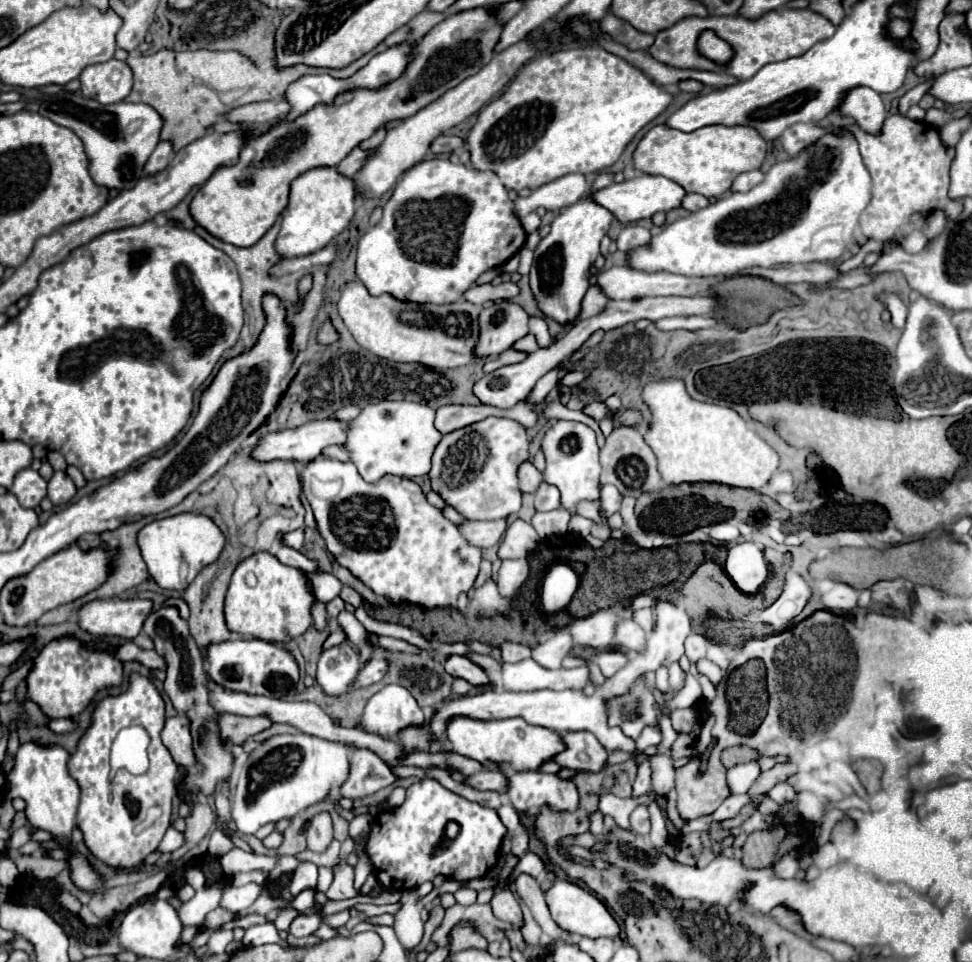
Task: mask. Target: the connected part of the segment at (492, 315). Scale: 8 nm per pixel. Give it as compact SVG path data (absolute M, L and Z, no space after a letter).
M498 301L480 311L478 325L480 337L474 347L474 357L500 355L528 335L528 313L514 301Z

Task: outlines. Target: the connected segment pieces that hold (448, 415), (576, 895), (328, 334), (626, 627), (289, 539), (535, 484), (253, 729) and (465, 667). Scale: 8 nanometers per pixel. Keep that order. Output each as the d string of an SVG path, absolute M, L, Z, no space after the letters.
M446 405L446 407L440 407L436 411L436 429L446 435L446 433L468 427L468 425L472 425L472 423L484 419L484 417L490 417L490 415L506 417L510 413L506 413L504 409L490 407L490 405L478 405L478 407L472 407L472 405Z
M556 881L548 891L546 891L546 903L550 907L552 919L566 931L582 935L582 937L618 937L620 933L620 925L616 923L616 919L610 915L610 911L606 909L606 905L590 891L582 889L576 883L570 881Z
M326 319L326 321L324 321L324 325L320 327L320 331L318 331L316 339L318 339L318 343L320 343L320 345L332 345L332 343L340 341L340 333L338 333L338 329L332 325L332 321L330 321L330 319Z
M620 619L616 623L614 643L618 643L620 647L624 645L630 651L644 651L644 647L646 647L646 633L642 631L642 627L638 623Z
M296 529L296 531L284 535L284 545L288 545L288 547L300 549L302 547L302 541L304 541L304 529Z
M524 461L518 467L518 483L520 483L522 493L532 493L532 491L536 491L540 487L542 473L530 461Z
M224 713L218 717L218 725L220 725L220 741L242 745L248 737L272 727L272 719L270 717L240 717L240 715Z
M450 655L444 661L444 669L452 675L452 677L462 677L472 685L486 685L488 677L486 671L480 669L476 663L472 663L470 659L462 657L462 655Z

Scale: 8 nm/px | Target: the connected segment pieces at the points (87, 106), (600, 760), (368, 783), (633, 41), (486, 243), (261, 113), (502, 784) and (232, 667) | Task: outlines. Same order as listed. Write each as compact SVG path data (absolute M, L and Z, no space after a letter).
M68 91L44 99L38 113L50 121L56 121L56 125L72 129L82 139L88 155L88 171L94 183L120 189L134 187L138 179L144 177L144 163L158 145L164 125L160 113L146 103L122 101L114 105L100 105L98 101Z
M572 731L562 735L564 749L552 759L560 767L568 767L574 771L600 771L606 765L608 751L600 745L600 741L588 731Z
M354 747L350 751L350 773L340 787L340 797L362 799L396 781L398 777L376 753Z
M606 13L600 19L600 31L608 33L616 43L620 43L620 45L624 45L624 47L628 47L632 51L648 49L654 43L654 35L634 29L628 21L616 17L614 13Z
M428 159L428 161L420 161L418 165L414 165L412 169L408 169L408 173L404 173L400 177L400 181L394 187L392 197L388 199L388 203L384 205L384 215L382 219L370 227L362 239L358 241L358 261L356 261L356 275L358 279L366 285L366 289L372 295L382 295L382 293L390 293L400 301L414 301L414 303L452 303L452 301L460 301L466 293L466 289L488 269L500 267L504 265L512 255L516 255L522 245L526 241L526 231L522 227L520 217L514 211L514 203L508 197L508 189L502 185L502 181L496 177L496 173L492 171L480 171L472 165L462 165L462 163L450 163L448 159Z
M284 99L278 101L264 101L264 103L250 103L250 105L242 105L236 109L230 109L228 113L224 113L222 117L230 123L242 123L242 125L266 125L282 115L288 113L288 103Z
M498 769L480 771L480 773L472 775L472 777L468 777L466 785L474 787L478 791L498 791L498 793L506 793L506 789L508 789L508 781Z
M236 639L236 641L224 641L218 645L210 645L206 651L206 659L210 663L208 677L230 689L230 691L244 691L252 695L266 695L266 697L284 697L290 691L296 689L300 673L298 663L294 655L274 643L262 641L262 639Z

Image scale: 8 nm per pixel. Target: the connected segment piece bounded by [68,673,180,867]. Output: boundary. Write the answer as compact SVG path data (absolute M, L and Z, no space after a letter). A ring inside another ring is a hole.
M130 673L130 685L124 693L116 695L116 697L104 697L96 703L94 711L92 711L92 723L90 727L86 729L86 733L80 737L78 745L76 745L76 751L70 755L70 761L68 761L68 773L70 777L76 779L76 783L80 785L80 807L78 807L78 815L76 815L76 825L82 829L84 833L84 843L86 847L90 849L90 853L104 861L106 865L112 865L112 867L140 867L142 861L146 859L146 855L154 853L154 849L158 847L160 839L164 837L168 825L170 825L170 805L172 805L172 797L174 797L174 787L180 779L180 767L174 763L170 751L164 747L162 739L160 739L160 731L164 727L164 721L166 721L166 703L164 703L164 697L162 693L156 689L156 685L152 683L150 677L144 677L144 675L138 675L138 673ZM130 725L144 725L152 737L152 743L150 743L150 767L144 775L128 775L128 779L124 781L112 781L110 777L110 747L118 735L120 729L124 727L130 727ZM158 805L160 807L160 817L158 821L146 825L142 831L136 831L146 815L148 815L148 809Z

